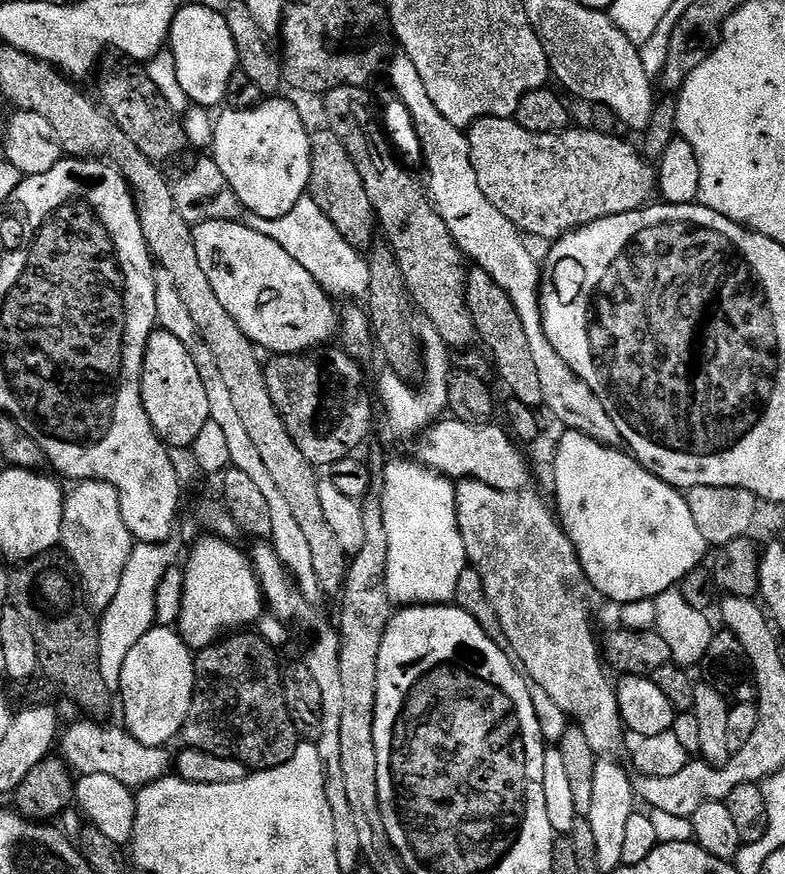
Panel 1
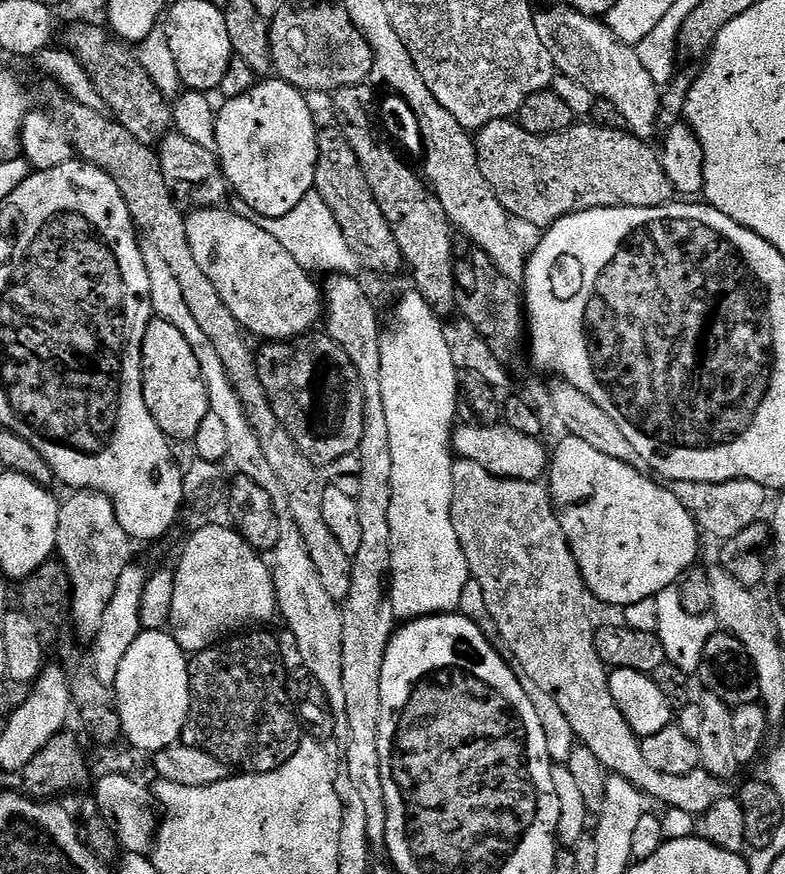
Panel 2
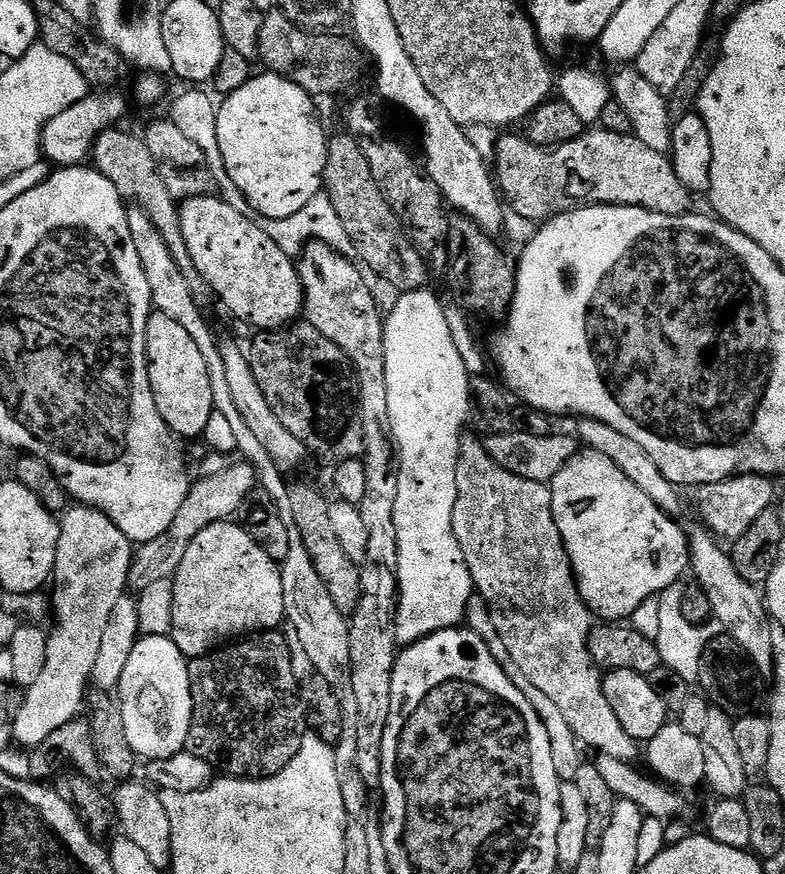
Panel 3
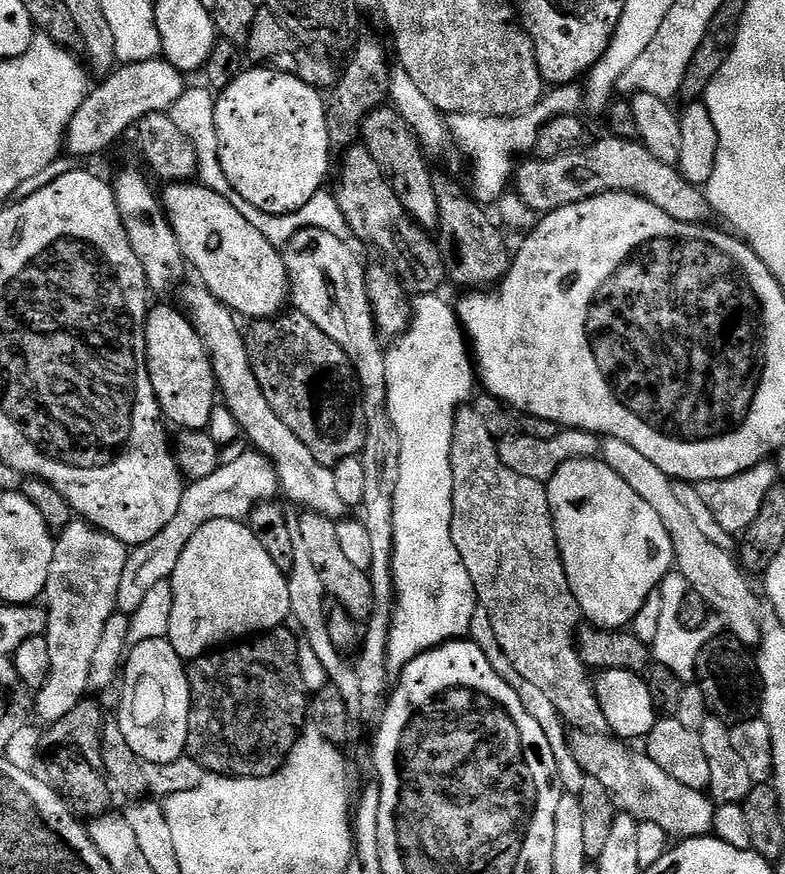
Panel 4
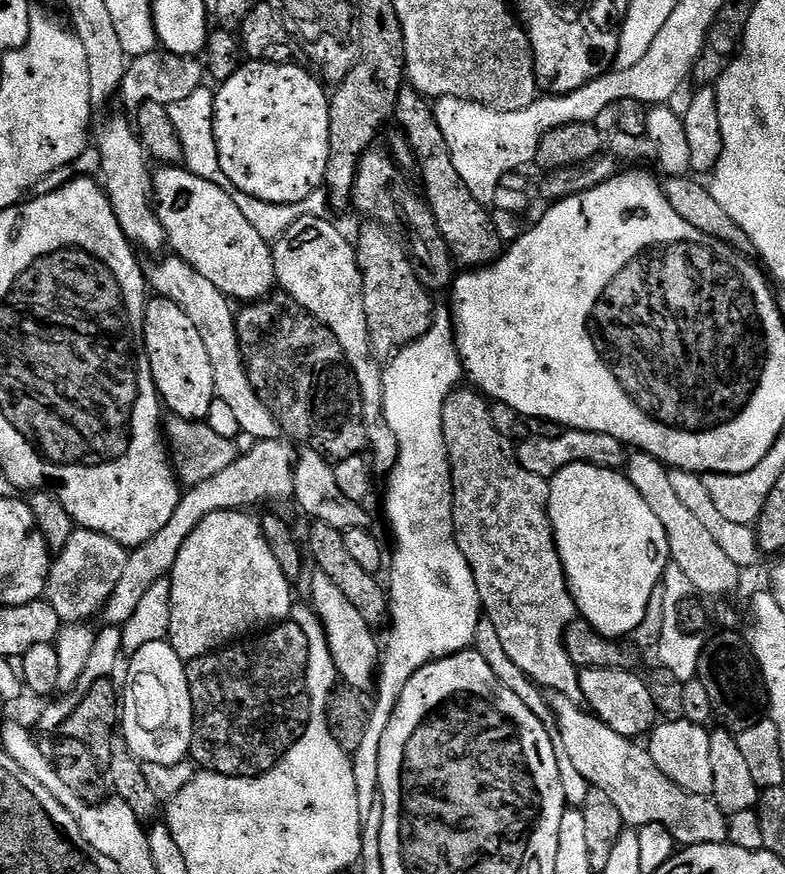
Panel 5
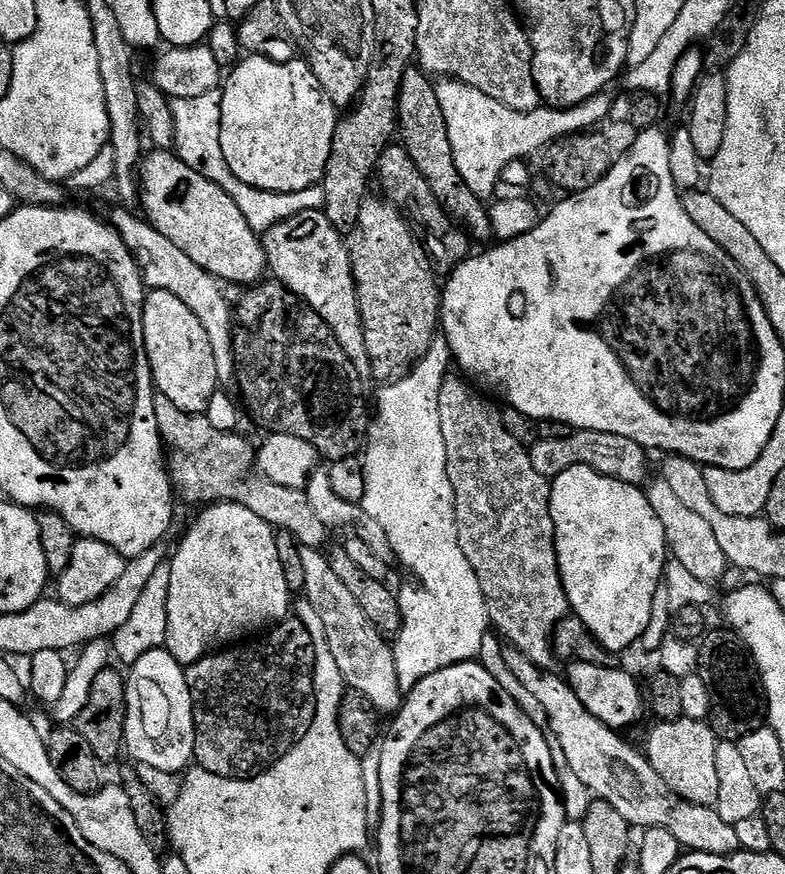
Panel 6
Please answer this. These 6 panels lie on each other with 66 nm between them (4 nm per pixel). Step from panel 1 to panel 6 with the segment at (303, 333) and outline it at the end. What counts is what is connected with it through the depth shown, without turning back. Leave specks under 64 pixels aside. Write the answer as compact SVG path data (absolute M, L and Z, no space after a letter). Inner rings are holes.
M152 150L149 153L138 165L138 204L144 207L142 212L148 223L225 285L255 285L266 272L264 245L250 222L242 218L242 210L238 210L230 194L226 194L222 186L210 182L210 178L202 178L202 174L190 170L186 162L176 157L175 151Z

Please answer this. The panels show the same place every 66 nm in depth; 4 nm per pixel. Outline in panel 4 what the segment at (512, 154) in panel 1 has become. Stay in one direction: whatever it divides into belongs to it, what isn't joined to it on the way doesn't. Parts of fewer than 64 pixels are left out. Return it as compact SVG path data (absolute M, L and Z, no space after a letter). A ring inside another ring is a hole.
M611 134L605 137L597 144L589 143L553 160L525 159L515 169L514 191L537 214L547 214L562 206L600 196L603 192L634 192L678 222L704 224L713 219L714 213L705 189L681 176L677 165L658 162L658 158L654 158L654 154L636 140L622 140Z

